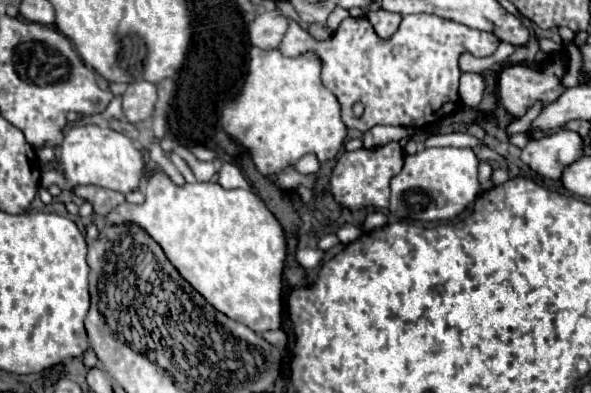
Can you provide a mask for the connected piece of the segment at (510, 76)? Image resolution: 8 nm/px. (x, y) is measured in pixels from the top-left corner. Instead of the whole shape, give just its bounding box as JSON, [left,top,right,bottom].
[498,54,566,118]

